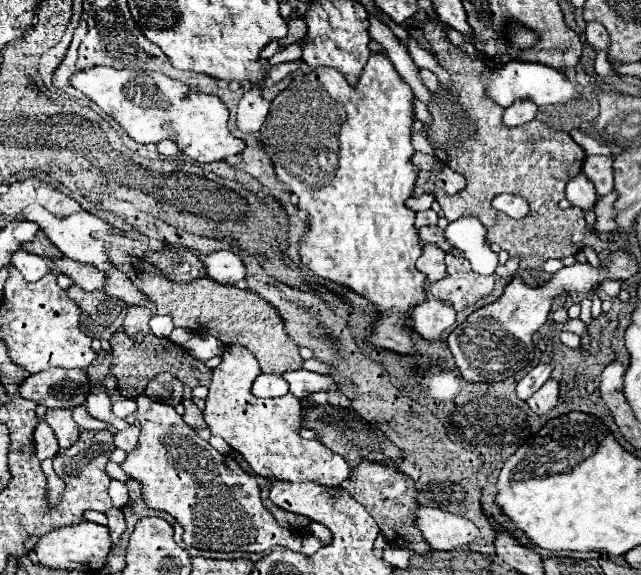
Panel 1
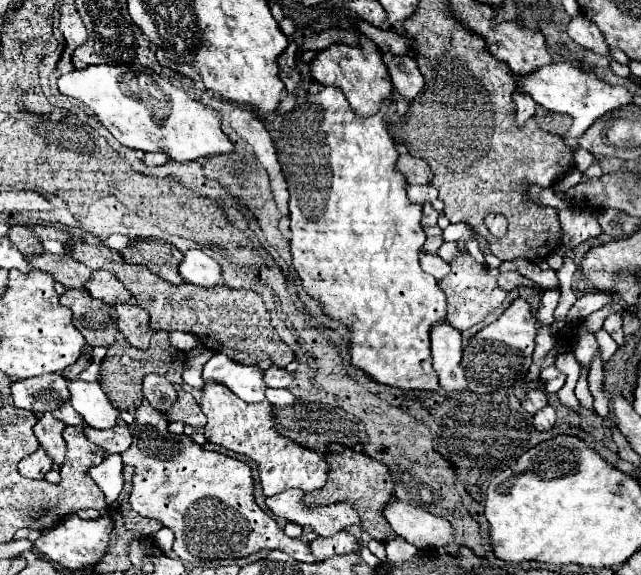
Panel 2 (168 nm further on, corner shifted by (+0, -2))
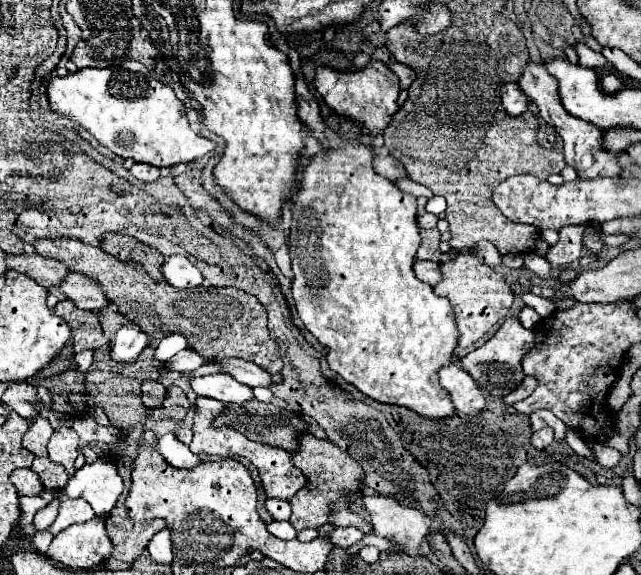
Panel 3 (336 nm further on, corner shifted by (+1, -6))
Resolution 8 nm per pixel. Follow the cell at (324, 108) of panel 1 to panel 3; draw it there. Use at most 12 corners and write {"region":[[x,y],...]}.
{"region":[[337,116],[291,204],[299,318],[365,396],[455,414],[417,200]]}

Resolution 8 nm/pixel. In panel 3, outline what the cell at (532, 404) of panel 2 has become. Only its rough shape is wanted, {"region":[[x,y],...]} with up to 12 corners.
{"region":[[535,410],[529,420],[533,430],[551,426],[555,438],[565,438],[565,422],[549,410]]}

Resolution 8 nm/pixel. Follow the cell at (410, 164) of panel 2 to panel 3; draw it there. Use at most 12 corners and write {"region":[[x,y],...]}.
{"region":[[377,156],[375,170],[391,182],[407,176],[395,156]]}

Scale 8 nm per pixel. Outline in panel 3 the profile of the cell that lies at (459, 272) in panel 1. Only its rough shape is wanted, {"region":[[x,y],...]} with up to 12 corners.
{"region":[[473,254],[441,264],[459,346],[507,316],[513,292]]}

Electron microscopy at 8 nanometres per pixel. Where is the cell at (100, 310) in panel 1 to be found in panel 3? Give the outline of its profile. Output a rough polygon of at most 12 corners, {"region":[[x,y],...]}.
{"region":[[69,298],[55,314],[71,324],[75,352],[109,342],[97,312],[81,310]]}

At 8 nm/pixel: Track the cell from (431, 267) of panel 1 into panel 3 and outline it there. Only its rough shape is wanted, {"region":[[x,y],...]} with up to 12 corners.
{"region":[[415,260],[415,274],[435,286],[443,274],[439,262]]}

